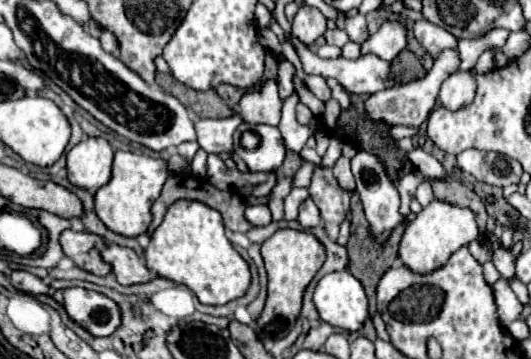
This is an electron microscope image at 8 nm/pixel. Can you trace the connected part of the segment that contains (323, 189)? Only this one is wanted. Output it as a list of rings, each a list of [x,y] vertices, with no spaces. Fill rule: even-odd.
[[[316,166],[308,192],[320,210],[330,240],[336,240],[340,224],[350,208],[348,192],[340,188],[338,180],[332,174],[332,168],[326,166]]]

